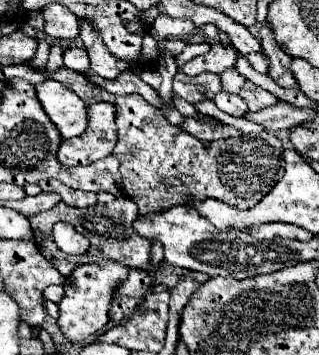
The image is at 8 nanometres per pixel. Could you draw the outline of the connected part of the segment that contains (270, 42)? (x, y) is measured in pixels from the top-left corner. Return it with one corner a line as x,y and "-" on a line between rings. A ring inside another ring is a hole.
266,23
260,29
260,37
262,37
262,49
264,49
264,53
270,59
268,75
276,81
278,87
282,87
282,89
296,89
298,91
300,87
296,85
296,77
292,77
292,69
290,69
292,57
288,53
284,53
276,45
274,35
272,35
272,31
270,31
270,27

